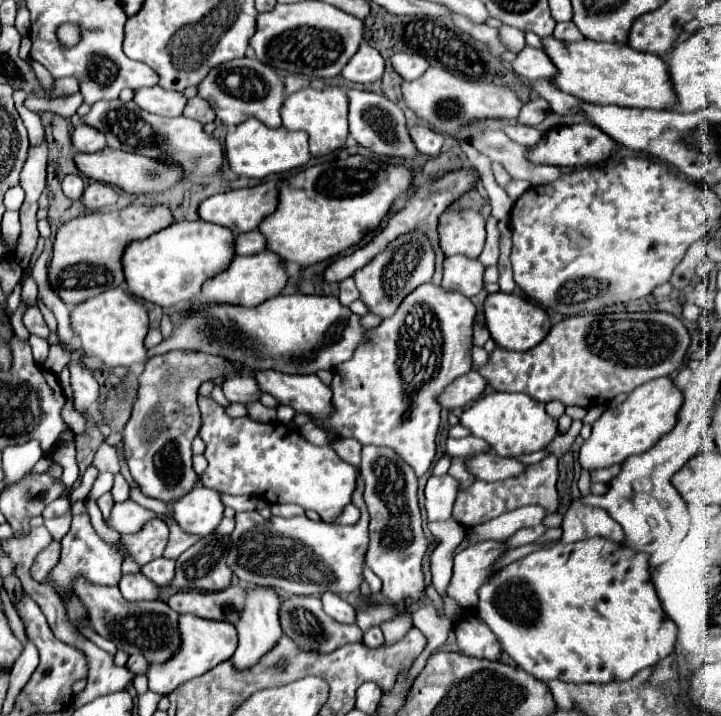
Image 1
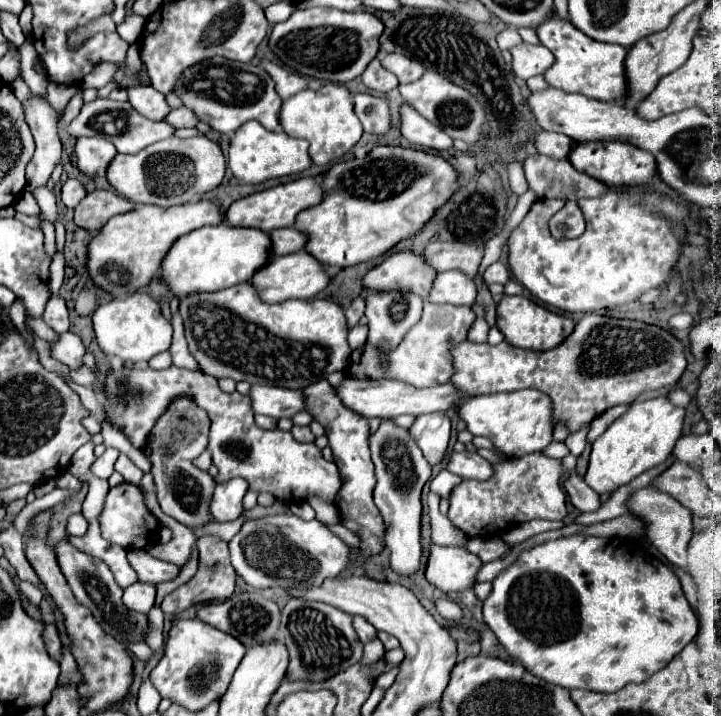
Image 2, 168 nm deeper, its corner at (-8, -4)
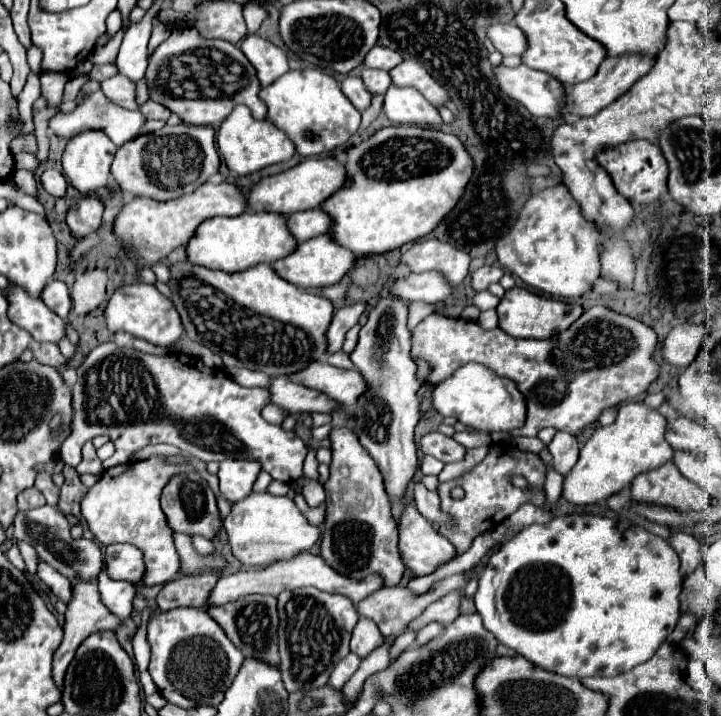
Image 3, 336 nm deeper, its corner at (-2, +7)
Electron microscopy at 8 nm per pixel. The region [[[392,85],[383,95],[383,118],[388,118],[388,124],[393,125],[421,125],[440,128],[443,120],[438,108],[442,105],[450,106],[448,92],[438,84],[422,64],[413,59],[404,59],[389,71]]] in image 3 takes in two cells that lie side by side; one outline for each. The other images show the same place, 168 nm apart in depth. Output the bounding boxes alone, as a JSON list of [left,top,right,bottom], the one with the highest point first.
[[389,59,450,108],[383,86,443,128]]

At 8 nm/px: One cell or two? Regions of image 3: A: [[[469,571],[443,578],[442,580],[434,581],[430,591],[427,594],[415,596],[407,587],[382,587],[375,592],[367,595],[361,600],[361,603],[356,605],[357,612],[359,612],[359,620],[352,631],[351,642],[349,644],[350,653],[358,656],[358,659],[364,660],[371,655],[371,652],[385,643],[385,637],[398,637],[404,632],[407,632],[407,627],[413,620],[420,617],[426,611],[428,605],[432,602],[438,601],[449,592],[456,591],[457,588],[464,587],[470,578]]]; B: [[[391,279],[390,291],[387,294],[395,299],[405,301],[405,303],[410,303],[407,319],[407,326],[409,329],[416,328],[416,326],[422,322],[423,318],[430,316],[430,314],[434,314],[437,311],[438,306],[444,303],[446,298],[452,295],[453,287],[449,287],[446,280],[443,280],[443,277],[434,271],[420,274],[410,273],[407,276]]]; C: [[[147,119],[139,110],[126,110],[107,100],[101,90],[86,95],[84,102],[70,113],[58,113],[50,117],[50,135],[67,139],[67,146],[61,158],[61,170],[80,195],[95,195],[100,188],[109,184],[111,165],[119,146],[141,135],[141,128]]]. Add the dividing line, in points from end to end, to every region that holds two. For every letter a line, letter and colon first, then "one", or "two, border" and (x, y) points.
A: two, border (360, 616), (370, 619), (384, 637)
B: two, border (410, 303), (419, 300), (434, 303), (437, 306)
C: two, border (67, 140), (83, 131), (98, 130), (118, 146)

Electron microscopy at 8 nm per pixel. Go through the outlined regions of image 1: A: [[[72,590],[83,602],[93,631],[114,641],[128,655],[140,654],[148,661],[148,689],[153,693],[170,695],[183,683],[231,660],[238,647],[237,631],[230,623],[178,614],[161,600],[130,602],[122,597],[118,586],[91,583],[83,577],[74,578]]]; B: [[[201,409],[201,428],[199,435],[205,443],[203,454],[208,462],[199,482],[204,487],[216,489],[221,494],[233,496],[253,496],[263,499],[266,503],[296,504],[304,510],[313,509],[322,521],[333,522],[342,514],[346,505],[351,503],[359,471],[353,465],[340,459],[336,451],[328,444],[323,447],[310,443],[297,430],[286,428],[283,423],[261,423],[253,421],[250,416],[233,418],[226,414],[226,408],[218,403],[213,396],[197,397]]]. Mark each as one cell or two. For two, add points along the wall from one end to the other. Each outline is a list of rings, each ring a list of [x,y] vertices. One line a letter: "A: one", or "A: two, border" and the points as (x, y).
A: two, border (179, 614), (177, 622), (179, 635), (178, 649), (166, 661), (149, 664)
B: one

